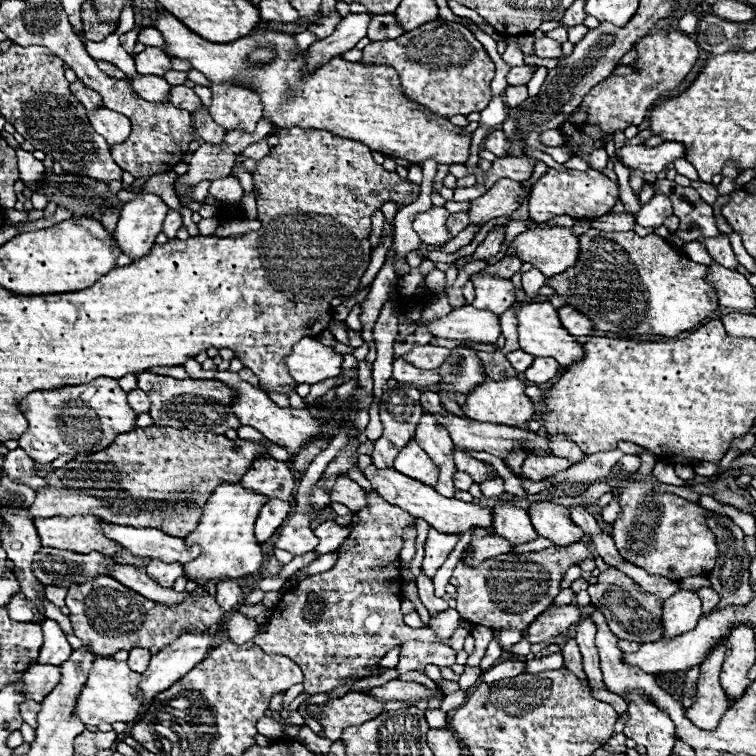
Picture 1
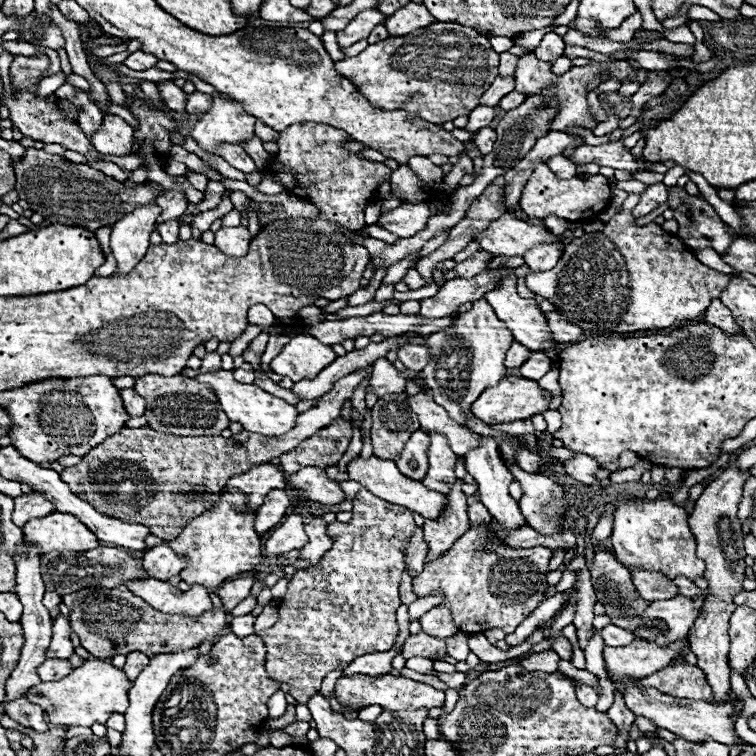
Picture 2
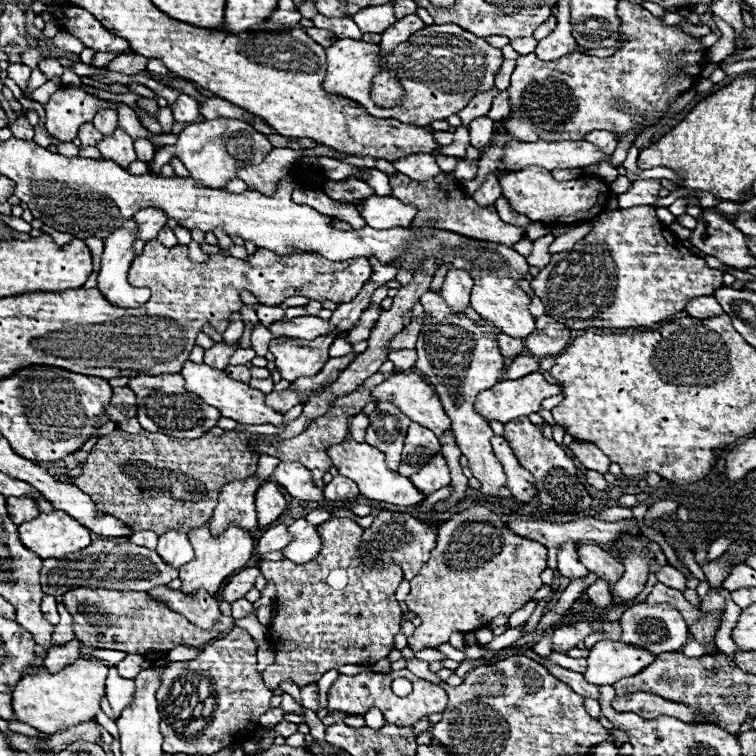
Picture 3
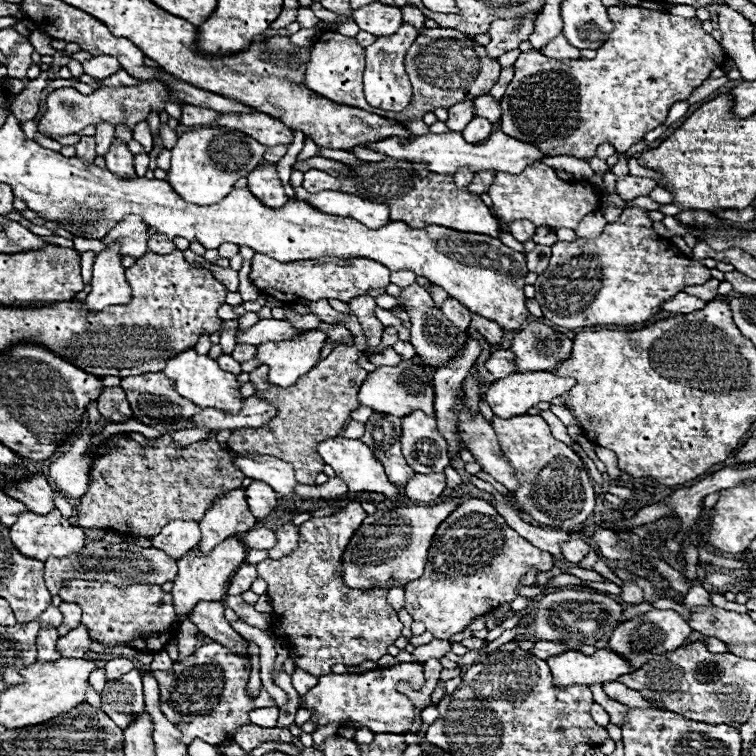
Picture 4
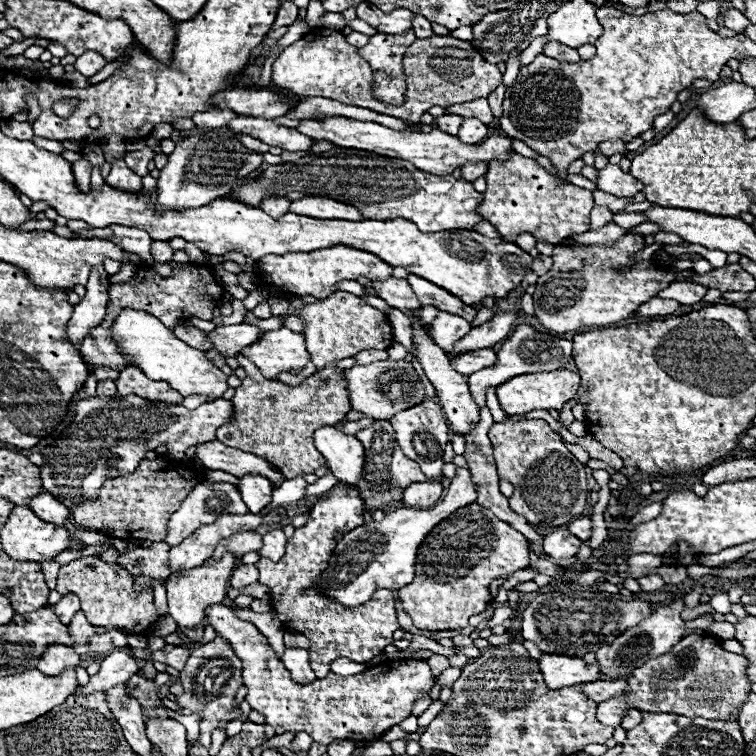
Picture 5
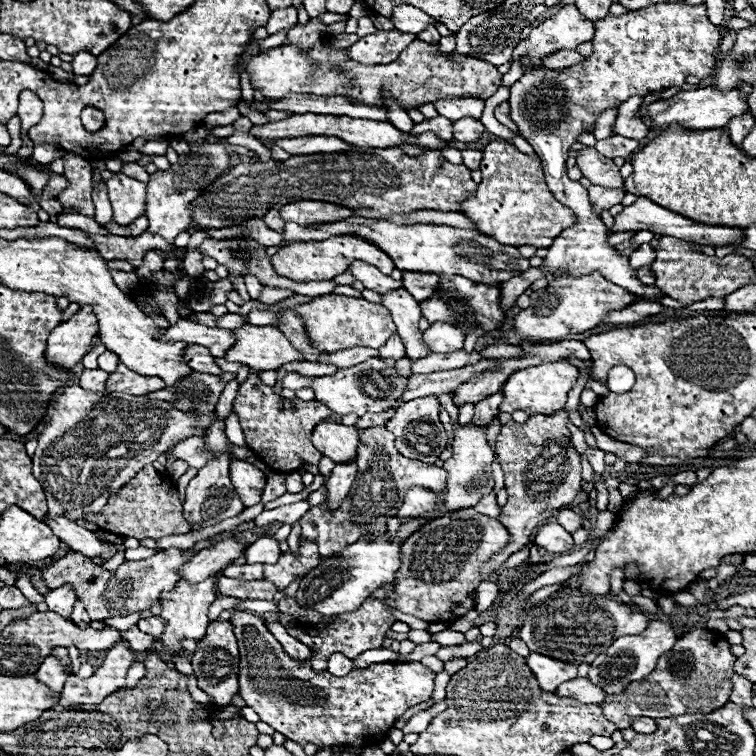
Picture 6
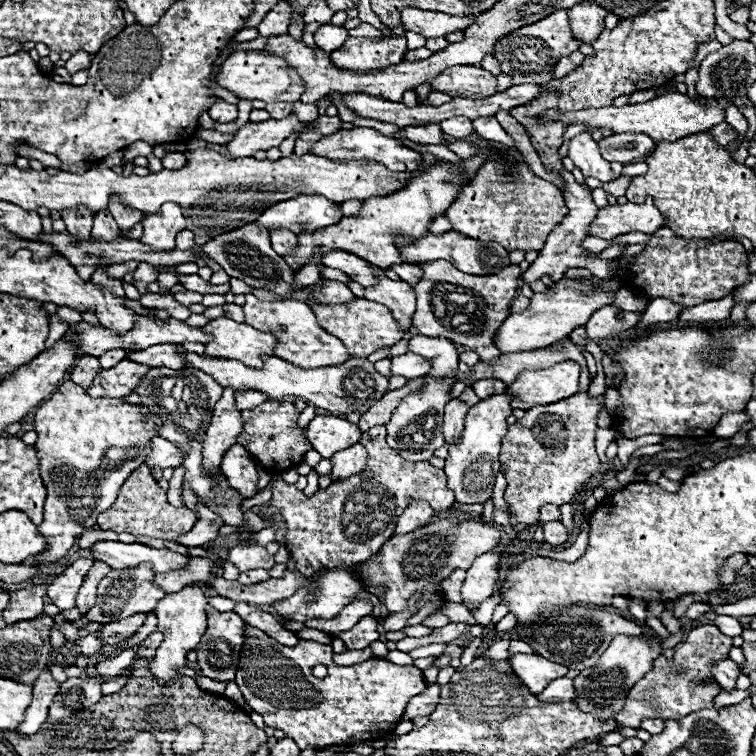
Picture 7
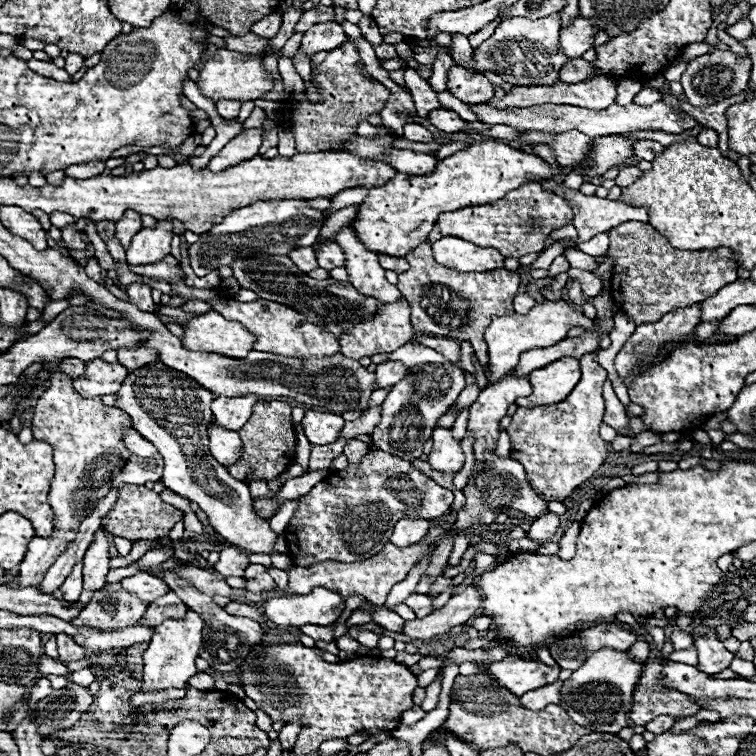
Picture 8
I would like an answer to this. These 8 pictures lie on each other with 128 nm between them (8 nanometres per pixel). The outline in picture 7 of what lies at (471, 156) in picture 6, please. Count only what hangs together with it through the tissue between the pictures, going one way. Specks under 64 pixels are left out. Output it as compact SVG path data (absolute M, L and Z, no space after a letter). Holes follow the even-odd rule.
M456 140L456 142L452 142L452 144L448 144L448 148L454 152L454 154L458 154L460 158L470 158L470 156L474 156L474 154L478 154L478 150L480 148L476 148L476 146L472 146L474 142L466 142L466 140Z

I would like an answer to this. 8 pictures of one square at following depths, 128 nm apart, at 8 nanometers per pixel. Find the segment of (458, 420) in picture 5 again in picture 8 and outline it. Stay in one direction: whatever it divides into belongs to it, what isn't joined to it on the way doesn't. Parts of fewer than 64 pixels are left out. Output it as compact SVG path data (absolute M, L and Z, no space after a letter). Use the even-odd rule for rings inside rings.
M350 224L342 226L336 232L334 240L346 254L348 280L360 292L368 296L376 296L378 300L384 300L384 302L396 302L402 298L398 288L384 278L386 270L378 264L376 252L364 248L364 242L360 242L356 230Z

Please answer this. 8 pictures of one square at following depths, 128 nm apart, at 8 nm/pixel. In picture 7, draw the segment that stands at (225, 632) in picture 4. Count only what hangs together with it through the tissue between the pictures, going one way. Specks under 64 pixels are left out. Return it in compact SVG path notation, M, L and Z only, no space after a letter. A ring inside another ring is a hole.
M252 626L246 628L246 642L244 642L242 654L248 654L248 656L240 656L238 668L250 670L252 674L236 674L236 684L240 686L248 706L258 714L262 714L266 726L280 728L286 732L288 738L296 740L300 750L326 748L334 744L360 744L352 740L374 740L380 736L388 736L392 734L388 730L394 730L396 724L400 722L408 706L408 700L426 688L422 670L414 666L396 666L384 658L370 658L354 666L336 666L332 664L330 646L324 646L320 642L300 640L300 644L296 644L294 648L288 648ZM318 664L328 666L326 678L312 676L312 668Z

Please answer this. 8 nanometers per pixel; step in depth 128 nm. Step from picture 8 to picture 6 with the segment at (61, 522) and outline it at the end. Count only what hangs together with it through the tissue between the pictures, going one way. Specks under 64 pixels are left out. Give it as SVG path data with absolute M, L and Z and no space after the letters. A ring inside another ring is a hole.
M70 384L54 398L52 414L38 436L34 454L34 476L48 498L48 516L86 520L86 514L100 512L116 488L122 488L140 468L152 464L160 452L188 436L202 436L212 416L184 414L164 400L128 396L122 392L86 392Z

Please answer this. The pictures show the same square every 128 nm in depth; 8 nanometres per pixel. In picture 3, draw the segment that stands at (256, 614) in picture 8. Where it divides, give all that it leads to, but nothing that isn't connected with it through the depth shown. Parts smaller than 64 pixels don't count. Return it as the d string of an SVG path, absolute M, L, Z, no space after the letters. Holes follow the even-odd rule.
M308 684L308 686L300 688L300 694L302 694L300 704L302 704L304 708L314 710L314 712L320 710L320 706L318 706L318 686L316 686L316 684Z

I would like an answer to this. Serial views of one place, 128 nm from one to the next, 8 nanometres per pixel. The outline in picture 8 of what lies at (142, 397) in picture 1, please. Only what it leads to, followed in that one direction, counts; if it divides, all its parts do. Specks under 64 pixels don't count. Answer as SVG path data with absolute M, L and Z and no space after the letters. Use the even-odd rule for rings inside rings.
M62 360L56 364L56 370L68 374L70 378L76 378L84 372L84 362L82 360Z

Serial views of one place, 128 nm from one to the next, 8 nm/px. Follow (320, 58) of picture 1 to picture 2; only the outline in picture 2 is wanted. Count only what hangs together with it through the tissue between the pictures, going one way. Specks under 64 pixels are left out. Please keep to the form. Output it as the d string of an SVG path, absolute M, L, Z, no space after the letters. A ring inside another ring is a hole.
M376 8L360 12L344 30L336 32L338 34L338 44L340 46L350 46L358 40L368 38L372 28L376 28L376 24L384 24L384 20L386 20L386 16L382 12L376 12Z

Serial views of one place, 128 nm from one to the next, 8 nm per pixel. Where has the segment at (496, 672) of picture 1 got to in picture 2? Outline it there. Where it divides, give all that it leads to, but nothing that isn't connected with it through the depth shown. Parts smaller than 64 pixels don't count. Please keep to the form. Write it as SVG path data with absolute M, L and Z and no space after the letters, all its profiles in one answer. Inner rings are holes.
M546 650L546 652L538 652L538 654L530 654L522 660L522 666L526 670L544 670L544 672L556 672L558 670L558 662L560 656L554 650Z

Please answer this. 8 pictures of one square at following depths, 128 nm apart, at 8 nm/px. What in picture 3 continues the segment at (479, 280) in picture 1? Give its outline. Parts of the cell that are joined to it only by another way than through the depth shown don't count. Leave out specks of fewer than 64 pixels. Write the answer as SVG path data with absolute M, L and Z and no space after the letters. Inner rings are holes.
M426 292L420 302L430 318L420 328L416 368L430 380L438 398L442 400L442 406L452 420L458 446L468 458L468 468L482 484L482 494L498 496L498 490L506 484L506 476L490 446L494 432L490 430L486 418L474 410L474 402L482 390L488 390L502 380L504 356L496 344L496 334L500 330L486 320L480 320L476 326L464 314L454 314L434 292Z

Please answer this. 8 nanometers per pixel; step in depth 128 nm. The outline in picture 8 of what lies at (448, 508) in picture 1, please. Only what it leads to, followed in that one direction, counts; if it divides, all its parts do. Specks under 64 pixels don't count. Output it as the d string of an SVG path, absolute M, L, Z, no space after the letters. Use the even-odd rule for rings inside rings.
M306 410L302 418L304 434L310 440L310 444L324 446L336 442L340 428L344 426L344 418L332 412L316 412L316 410Z

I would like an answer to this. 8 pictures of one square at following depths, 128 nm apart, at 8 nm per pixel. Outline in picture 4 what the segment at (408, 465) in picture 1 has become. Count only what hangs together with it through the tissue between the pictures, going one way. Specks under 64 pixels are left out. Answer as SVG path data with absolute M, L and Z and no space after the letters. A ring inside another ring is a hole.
M420 410L402 416L402 452L418 474L444 472L450 464L448 446L438 432L436 418Z

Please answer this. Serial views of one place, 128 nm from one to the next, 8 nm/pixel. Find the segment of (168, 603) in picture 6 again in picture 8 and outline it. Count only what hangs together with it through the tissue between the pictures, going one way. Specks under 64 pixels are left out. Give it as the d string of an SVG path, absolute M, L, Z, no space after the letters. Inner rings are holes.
M188 612L182 620L166 620L156 626L156 634L148 650L142 654L144 658L144 678L142 678L142 692L158 692L166 688L184 688L188 680L198 672L194 660L198 658L198 650L202 646L202 628L204 622L196 612Z

